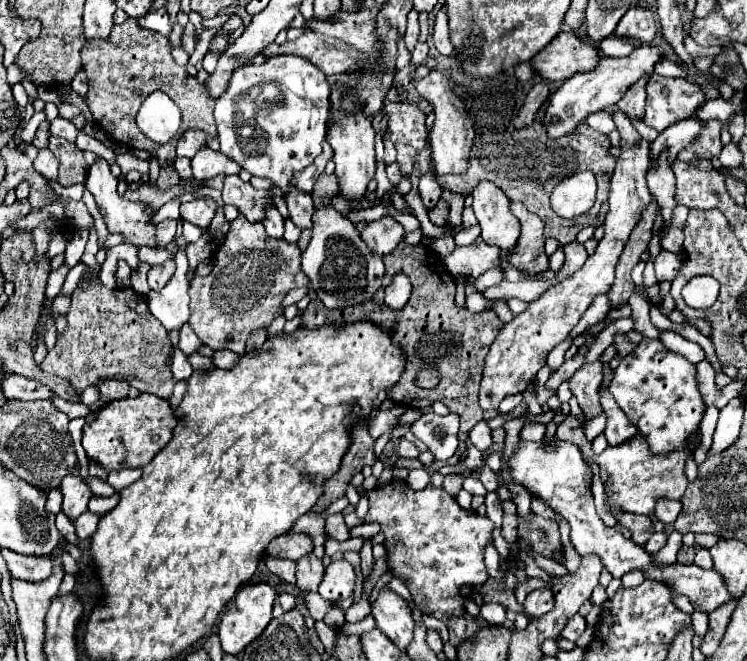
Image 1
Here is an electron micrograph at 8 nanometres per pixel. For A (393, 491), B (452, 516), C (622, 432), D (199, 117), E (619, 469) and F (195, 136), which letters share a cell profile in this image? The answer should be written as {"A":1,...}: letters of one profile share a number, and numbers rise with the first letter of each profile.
{"A":1,"B":1,"C":2,"D":3,"E":4,"F":5}

